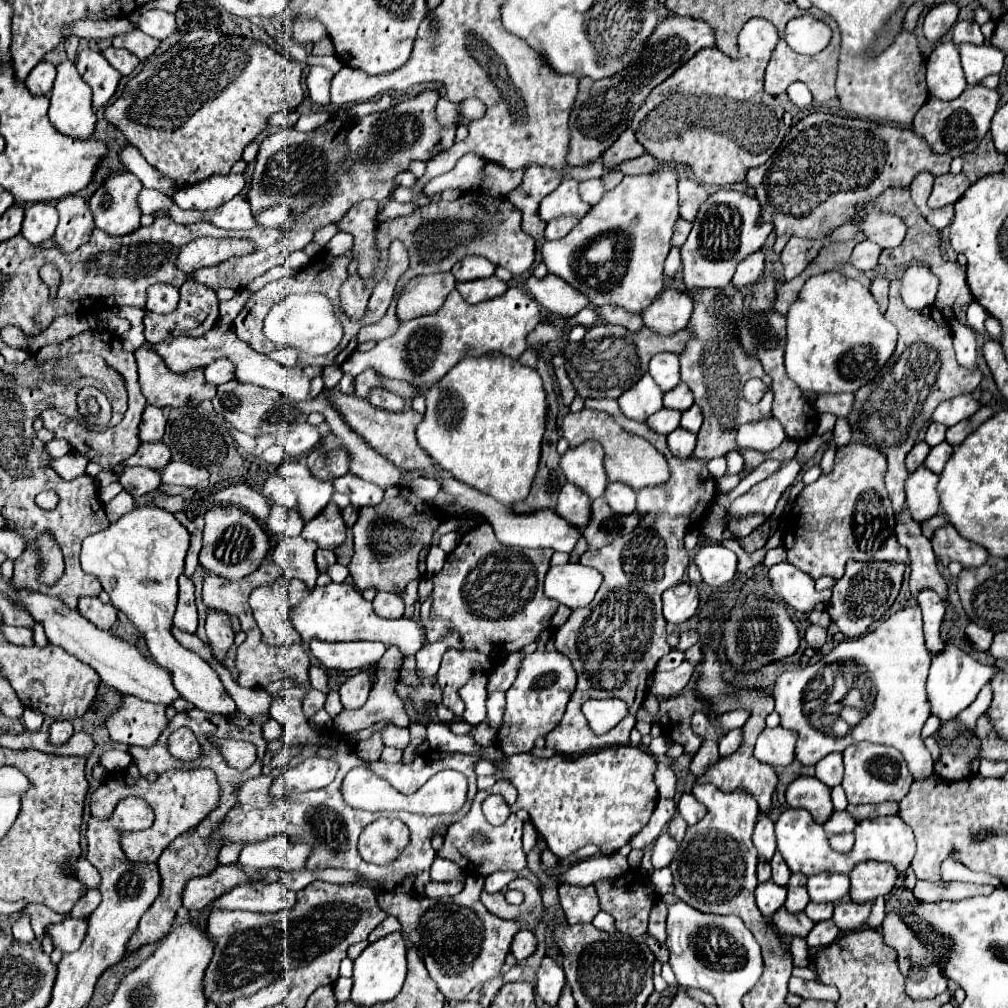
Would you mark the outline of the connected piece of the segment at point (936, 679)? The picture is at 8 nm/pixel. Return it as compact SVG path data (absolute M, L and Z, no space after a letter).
M946 646L936 658L932 658L930 676L928 676L928 684L926 684L928 698L932 704L932 714L940 716L942 722L956 718L964 708L968 708L976 700L982 686L988 684L996 676L998 670L1002 670L1002 668L996 664L984 666L984 664L976 662L972 656L964 654L960 648Z

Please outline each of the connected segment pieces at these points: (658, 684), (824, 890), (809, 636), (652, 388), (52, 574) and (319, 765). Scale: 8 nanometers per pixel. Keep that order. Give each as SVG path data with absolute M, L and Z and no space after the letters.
M682 662L678 668L670 670L670 672L650 674L646 686L648 686L648 692L658 698L676 696L690 684L692 674L694 674L694 666L690 662Z
M820 872L808 878L808 894L812 902L832 902L836 904L848 894L850 878L838 872Z
M812 624L812 626L806 630L806 642L808 642L808 646L814 648L814 650L822 648L824 642L826 642L826 630Z
M644 374L630 390L618 398L618 404L626 418L644 422L650 414L662 408L662 390L656 386L650 374Z
M42 534L38 538L38 546L40 546L40 554L42 554L42 574L40 574L40 582L44 584L54 584L62 572L64 572L64 562L62 562L62 552L58 548L58 544L54 542L54 538L50 534Z
M306 758L302 764L288 768L270 788L272 798L284 798L294 792L308 792L328 786L338 772L338 764L326 758Z

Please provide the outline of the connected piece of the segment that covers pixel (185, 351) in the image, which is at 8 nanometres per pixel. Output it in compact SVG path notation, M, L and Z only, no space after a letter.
M224 322L214 324L214 328L210 332L206 332L206 336L200 336L200 338L176 336L176 338L162 340L162 342L150 344L150 346L152 346L152 350L156 350L162 356L166 366L172 372L178 372L178 374L184 374L184 372L200 368L200 366L206 368L216 358L230 358L236 364L236 380L250 382L250 384L256 384L256 386L262 386L262 388L278 390L280 394L284 394L284 396L288 396L292 400L310 398L310 378L304 376L304 372L300 368L286 368L286 366L270 360L268 356L254 352L246 342L238 340L232 326L224 324Z

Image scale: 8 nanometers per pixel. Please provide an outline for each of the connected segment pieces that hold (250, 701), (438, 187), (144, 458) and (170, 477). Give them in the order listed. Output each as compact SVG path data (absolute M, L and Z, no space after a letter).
M206 660L206 662L218 672L224 688L226 688L228 694L234 698L238 710L242 710L242 712L248 714L250 718L256 716L256 714L268 712L270 702L272 702L272 698L270 698L268 692L264 692L264 690L260 690L260 688L256 688L256 690L252 690L252 688L242 688L242 686L238 686L238 684L230 678L230 672L228 672L226 666L222 666L222 664L214 662L214 660Z
M464 154L456 166L442 174L442 176L436 176L434 180L430 180L424 188L426 194L429 197L434 196L437 193L442 193L448 188L460 188L460 190L472 190L476 188L478 184L478 172L484 168L486 160L476 156L476 154Z
M152 442L152 444L142 444L138 452L132 458L120 462L120 466L122 468L144 466L144 468L152 468L160 472L168 462L170 462L170 448L164 446L162 442Z
M170 462L164 470L162 470L162 482L166 484L178 484L178 486L186 486L186 488L196 488L198 484L208 480L208 470L192 466L188 462Z

